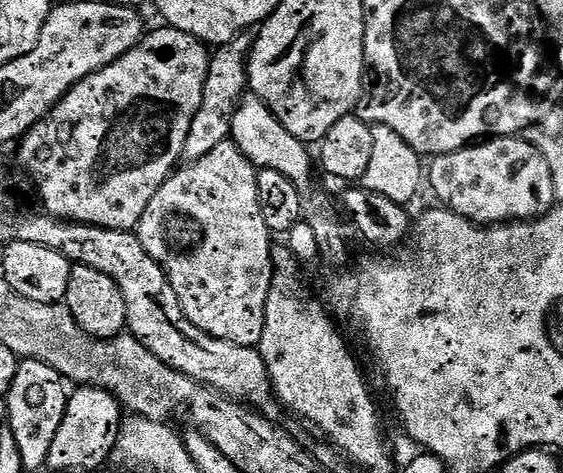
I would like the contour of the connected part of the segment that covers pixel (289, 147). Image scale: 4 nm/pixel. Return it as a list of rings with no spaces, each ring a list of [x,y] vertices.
[[[244,97],[239,100],[239,105],[233,113],[233,121],[231,122],[230,142],[234,143],[243,156],[249,160],[257,169],[273,169],[277,173],[281,173],[281,177],[289,177],[289,181],[293,181],[296,187],[303,189],[311,179],[311,163],[313,167],[313,155],[309,152],[308,144],[302,143],[297,137],[293,137],[293,133],[289,133],[289,129],[285,129],[285,125],[281,125],[277,121],[277,117],[260,99],[254,97]]]

